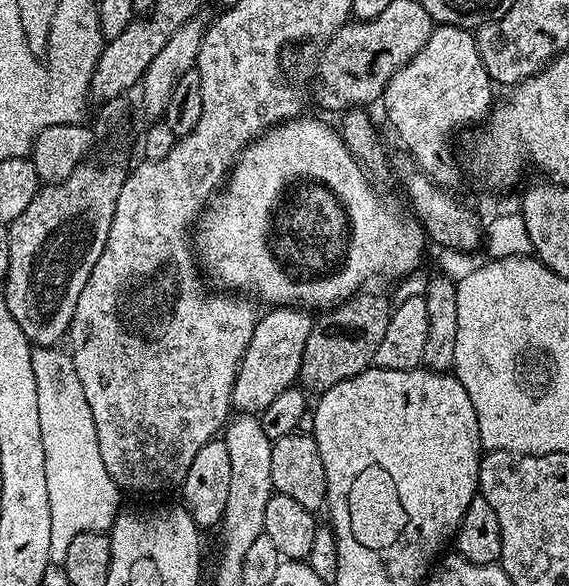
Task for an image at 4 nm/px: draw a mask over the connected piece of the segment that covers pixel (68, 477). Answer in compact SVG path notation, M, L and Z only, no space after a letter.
M36 347L32 350L34 383L38 387L38 427L42 431L42 451L46 463L46 495L50 499L50 562L63 566L66 551L77 535L86 531L108 533L117 513L121 512L120 486L110 479L106 463L102 463L102 451L98 451L98 435L94 427L94 415L90 415L90 403L86 403L86 391L78 383L78 371L74 371L71 352L60 347Z

